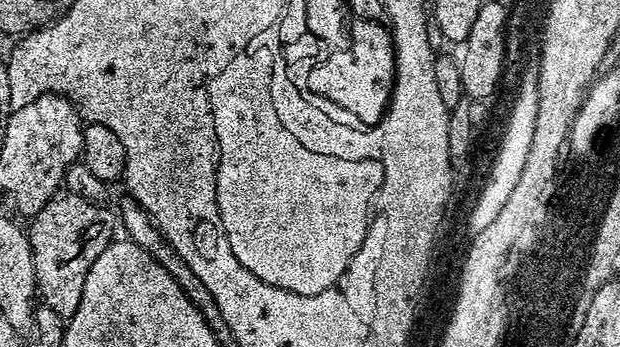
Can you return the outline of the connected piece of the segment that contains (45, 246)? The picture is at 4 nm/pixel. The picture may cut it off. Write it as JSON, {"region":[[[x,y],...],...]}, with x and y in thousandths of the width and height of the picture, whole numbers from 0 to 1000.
{"region":[[[98,553],[61,617],[52,620],[53,654],[45,654],[44,671],[60,787],[63,859],[103,922],[116,916],[127,888],[147,767],[184,695],[185,617],[176,602],[174,591],[140,588],[140,576],[126,559]]]}

